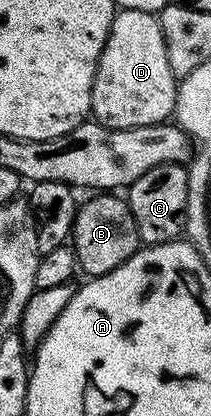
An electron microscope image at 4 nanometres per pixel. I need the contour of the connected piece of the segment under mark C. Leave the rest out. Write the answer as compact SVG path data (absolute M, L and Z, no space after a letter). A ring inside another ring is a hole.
M162 164L145 170L137 182L126 189L125 199L133 214L137 234L144 245L164 244L178 240L184 235L186 224L186 202L189 197L188 169L182 164Z

